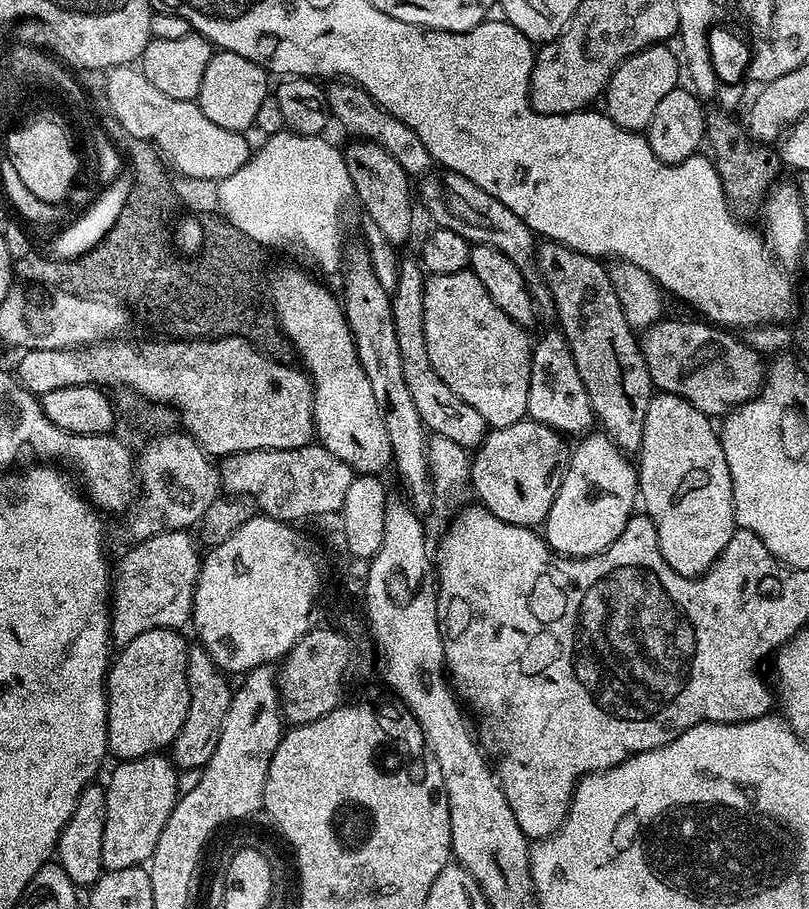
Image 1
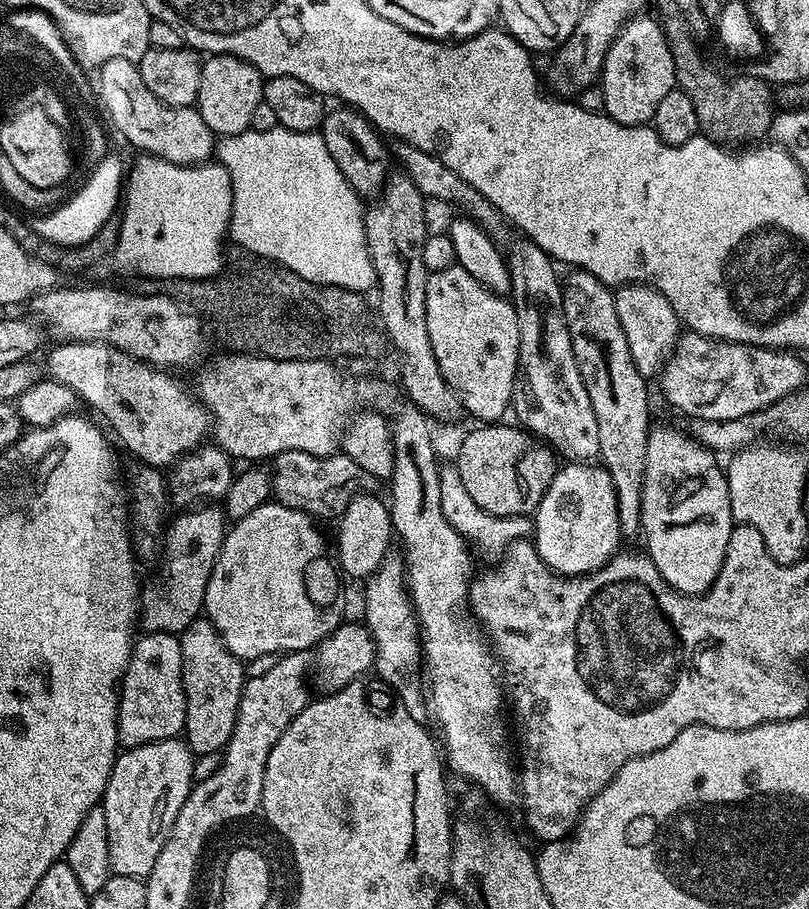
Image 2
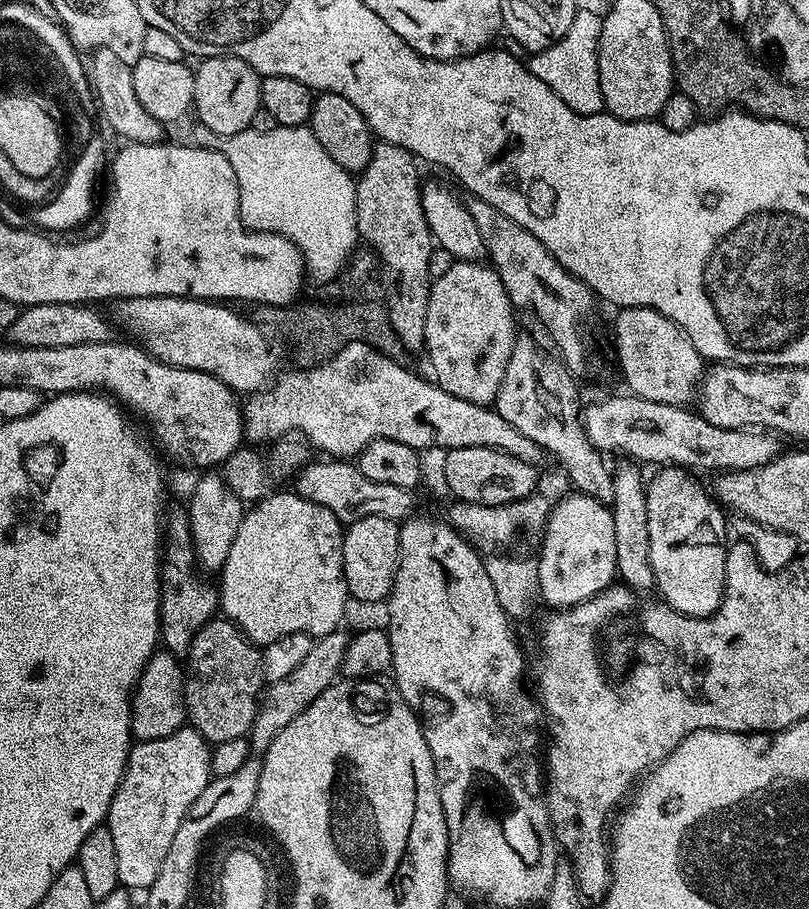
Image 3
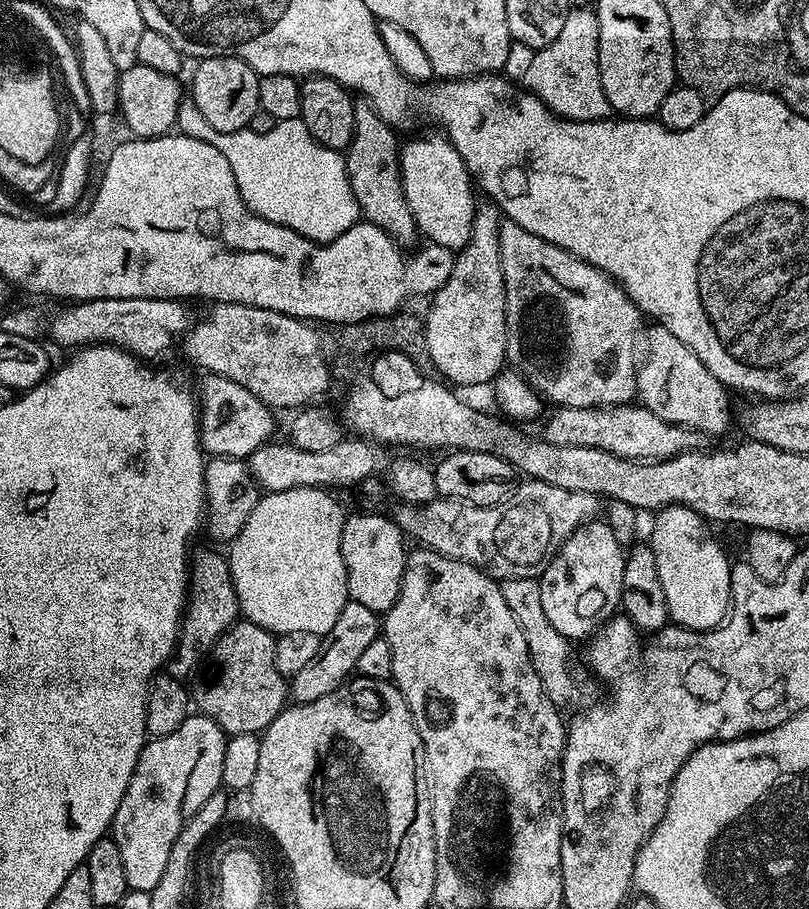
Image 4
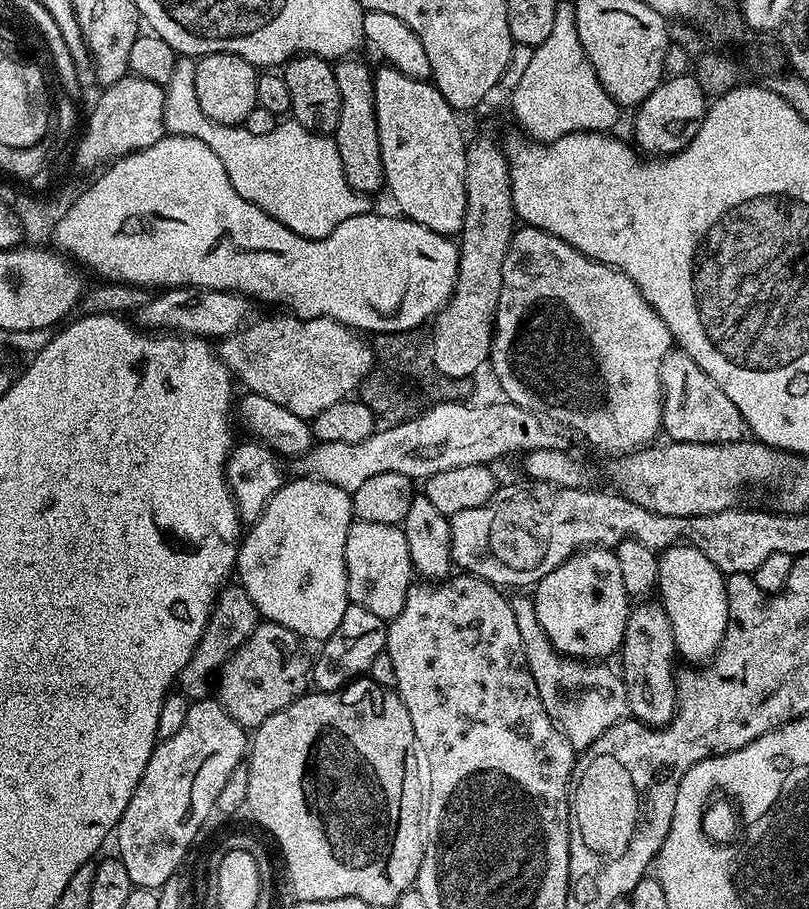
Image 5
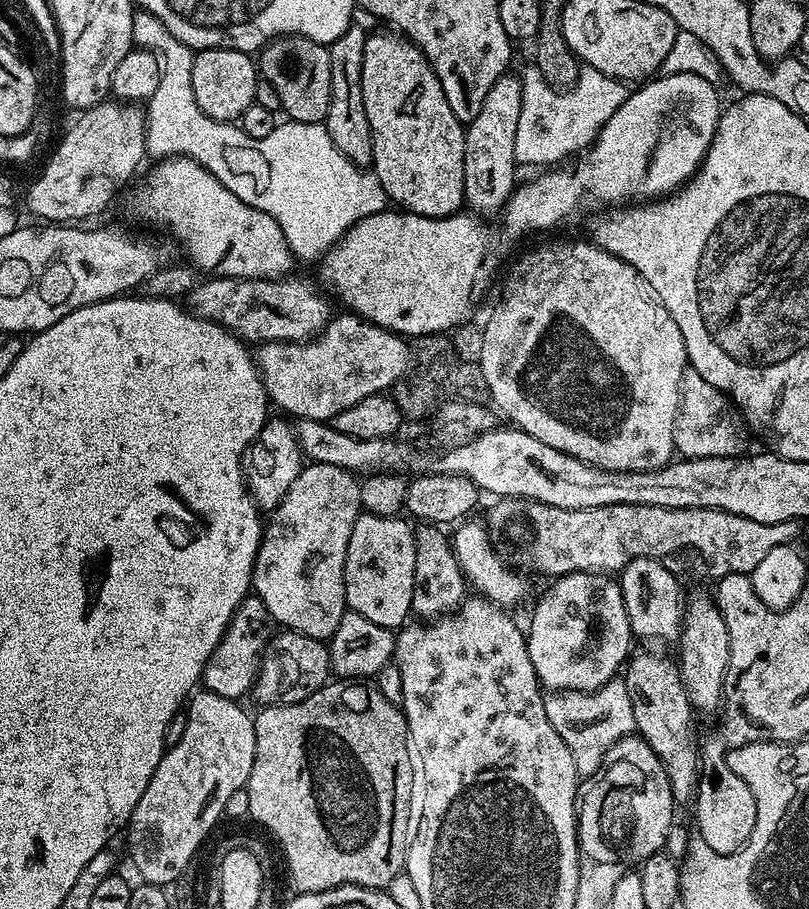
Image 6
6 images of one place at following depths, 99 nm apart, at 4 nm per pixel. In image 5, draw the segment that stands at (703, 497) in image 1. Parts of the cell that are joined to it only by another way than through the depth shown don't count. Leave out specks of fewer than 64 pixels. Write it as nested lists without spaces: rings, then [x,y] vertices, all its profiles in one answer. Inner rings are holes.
[[[676,544],[673,548],[665,548],[659,553],[658,559],[658,600],[666,610],[666,618],[670,618],[670,626],[674,626],[676,651],[685,665],[707,665],[720,649],[730,619],[730,588],[726,583],[725,573],[720,572],[718,566],[714,566],[714,562],[710,562],[710,558],[706,558],[706,554],[702,554],[702,550],[692,544]]]

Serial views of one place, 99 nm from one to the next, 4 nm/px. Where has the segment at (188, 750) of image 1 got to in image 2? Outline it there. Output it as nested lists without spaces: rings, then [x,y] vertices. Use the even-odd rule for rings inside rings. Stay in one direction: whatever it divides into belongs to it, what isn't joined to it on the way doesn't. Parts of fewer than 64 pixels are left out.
[[[198,618],[194,622],[190,622],[190,626],[186,626],[186,630],[179,633],[180,649],[182,650],[182,666],[184,667],[184,701],[186,702],[186,743],[197,757],[205,756],[206,754],[214,754],[215,752],[223,753],[224,747],[230,742],[230,734],[234,730],[234,722],[238,714],[238,706],[242,698],[242,690],[244,689],[244,681],[246,679],[245,661],[238,659],[234,654],[230,654],[230,650],[224,644],[223,638],[217,632],[212,621],[207,618]]]

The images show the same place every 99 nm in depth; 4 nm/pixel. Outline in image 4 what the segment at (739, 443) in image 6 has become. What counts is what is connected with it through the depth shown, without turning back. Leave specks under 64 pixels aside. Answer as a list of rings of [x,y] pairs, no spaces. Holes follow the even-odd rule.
[[[652,326],[648,332],[648,341],[642,344],[642,359],[636,370],[636,394],[639,403],[649,408],[658,418],[683,428],[693,428],[695,432],[704,433],[705,437],[720,436],[732,420],[728,409],[729,389],[725,388],[710,370],[670,330]]]

